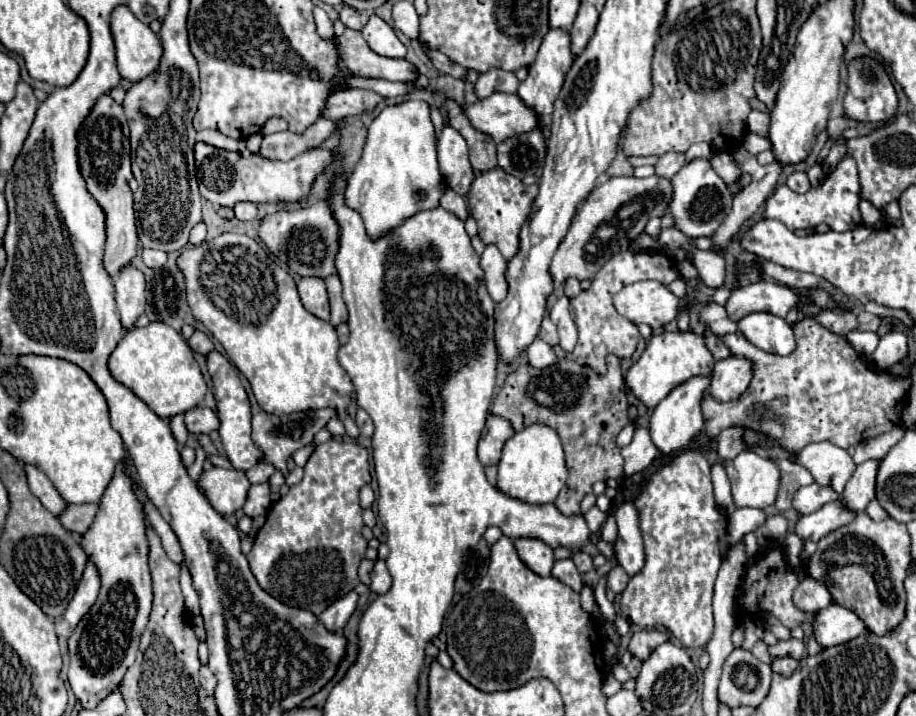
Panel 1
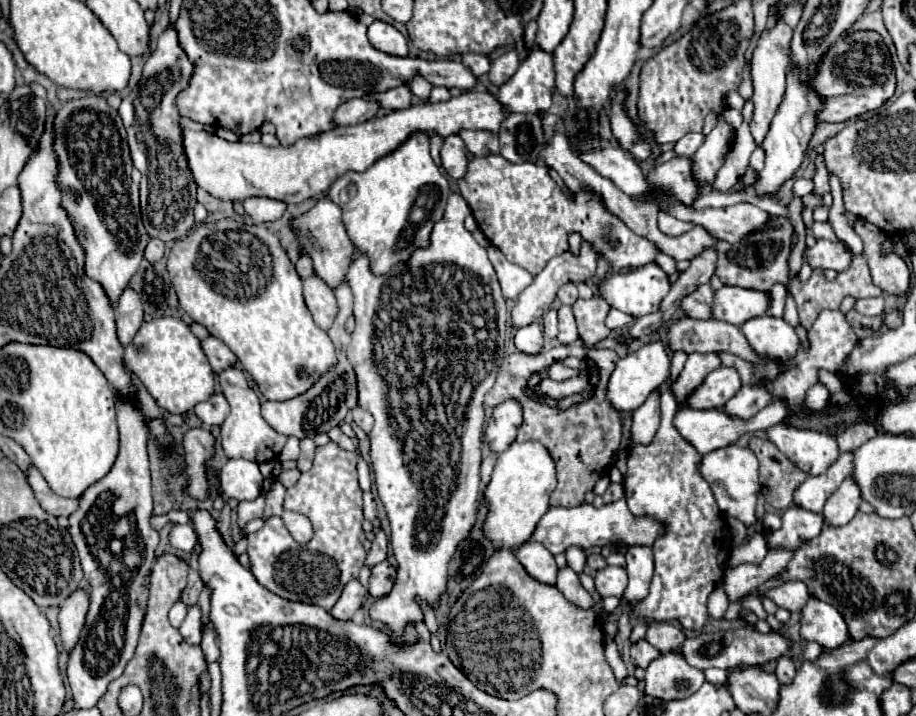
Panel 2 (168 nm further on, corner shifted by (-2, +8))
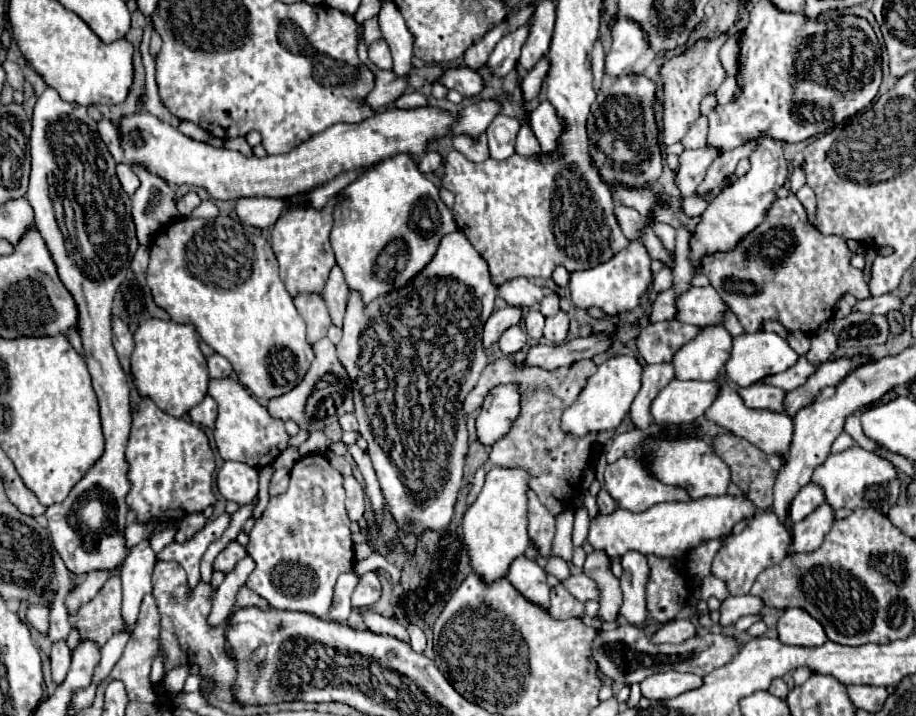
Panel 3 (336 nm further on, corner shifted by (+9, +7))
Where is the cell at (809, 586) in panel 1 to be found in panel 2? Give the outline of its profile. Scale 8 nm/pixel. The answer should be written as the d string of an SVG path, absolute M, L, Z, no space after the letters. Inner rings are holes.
M784 582L784 584L776 586L776 588L766 590L764 594L760 594L760 598L770 598L770 600L774 600L774 604L778 608L798 612L808 602L810 592L802 582Z

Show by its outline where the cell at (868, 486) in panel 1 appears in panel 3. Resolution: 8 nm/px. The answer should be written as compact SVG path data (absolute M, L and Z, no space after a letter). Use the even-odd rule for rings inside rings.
M829 503L819 505L803 523L793 525L793 541L789 553L813 551L823 543L823 537L831 531L835 523L835 509Z

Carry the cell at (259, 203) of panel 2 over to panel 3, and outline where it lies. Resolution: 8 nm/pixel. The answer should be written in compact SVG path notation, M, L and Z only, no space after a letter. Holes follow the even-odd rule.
M243 197L237 201L237 207L235 207L241 223L253 225L259 229L273 225L279 219L283 209L285 209L283 199L267 199L267 197L261 197L261 199Z

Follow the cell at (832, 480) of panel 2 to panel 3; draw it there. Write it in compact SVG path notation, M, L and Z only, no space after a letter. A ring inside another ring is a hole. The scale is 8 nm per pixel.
M807 483L805 487L801 487L801 491L795 495L795 499L791 501L789 507L789 517L793 523L805 519L809 513L813 513L821 503L825 501L825 493L823 487L819 487L817 483Z

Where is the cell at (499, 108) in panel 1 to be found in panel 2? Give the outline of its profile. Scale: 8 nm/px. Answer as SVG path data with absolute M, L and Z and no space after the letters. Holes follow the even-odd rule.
M464 92L446 102L424 102L406 110L392 110L386 116L372 118L362 124L336 126L330 132L300 138L288 148L226 142L212 132L196 132L186 128L182 130L182 144L194 182L214 198L242 202L250 196L266 196L290 204L320 196L348 170L362 172L370 168L378 158L390 154L390 150L396 150L414 132L422 132L428 138L434 134L446 138L458 134L460 130L498 132L504 118L506 112L496 96L484 92Z

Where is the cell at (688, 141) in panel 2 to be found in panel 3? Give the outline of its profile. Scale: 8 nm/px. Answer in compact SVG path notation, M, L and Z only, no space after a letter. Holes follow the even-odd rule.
M699 117L699 121L681 139L681 145L685 149L701 149L707 145L707 117Z

